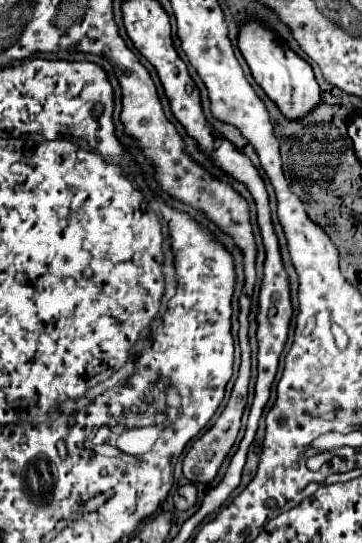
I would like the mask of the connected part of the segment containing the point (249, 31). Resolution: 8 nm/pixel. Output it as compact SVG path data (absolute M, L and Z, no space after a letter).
M245 17L239 23L239 51L243 53L253 79L263 87L267 97L277 103L285 117L303 117L321 101L319 85L315 81L311 65L301 59L263 19Z

